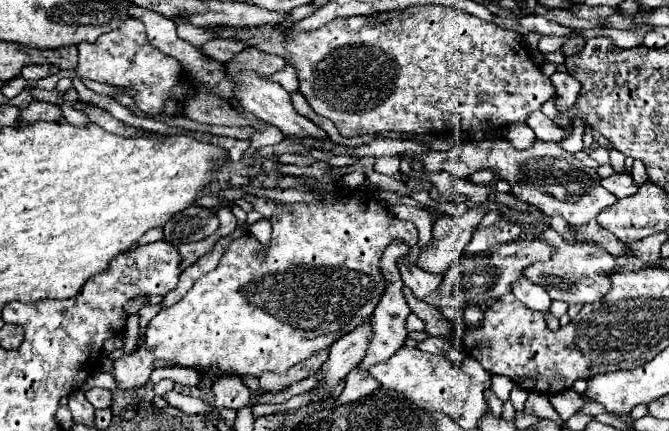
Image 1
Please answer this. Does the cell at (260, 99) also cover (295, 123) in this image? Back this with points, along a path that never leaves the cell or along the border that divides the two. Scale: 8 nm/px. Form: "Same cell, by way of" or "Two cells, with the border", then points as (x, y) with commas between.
Same cell, by way of (278, 111)

